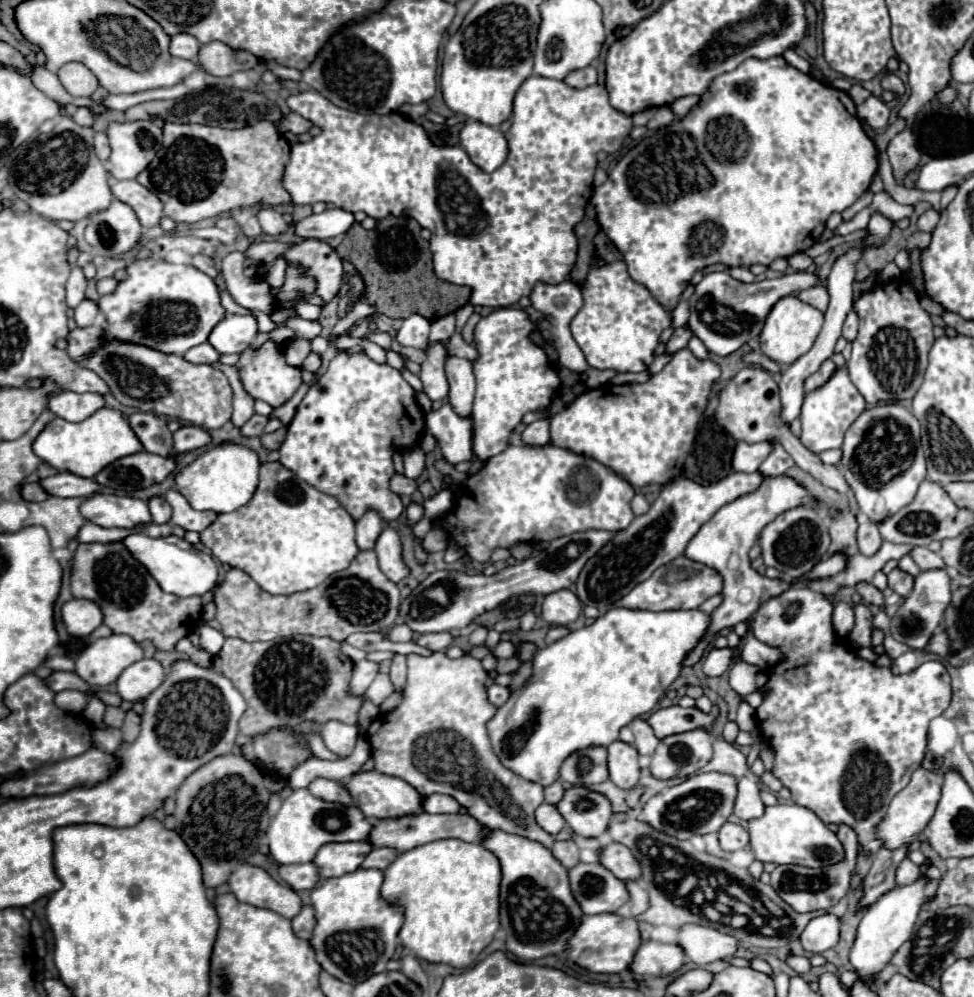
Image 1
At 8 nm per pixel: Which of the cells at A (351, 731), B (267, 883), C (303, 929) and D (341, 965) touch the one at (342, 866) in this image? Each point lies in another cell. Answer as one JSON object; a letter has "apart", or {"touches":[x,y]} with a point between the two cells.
{"A":"apart","B":"apart","C":"apart","D":{"touches":[342,874]}}

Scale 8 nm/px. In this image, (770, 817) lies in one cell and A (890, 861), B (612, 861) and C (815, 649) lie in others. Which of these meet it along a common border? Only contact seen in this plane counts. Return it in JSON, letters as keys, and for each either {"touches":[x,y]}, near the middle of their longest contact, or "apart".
{"A":"apart","B":"apart","C":{"touches":[812,812]}}

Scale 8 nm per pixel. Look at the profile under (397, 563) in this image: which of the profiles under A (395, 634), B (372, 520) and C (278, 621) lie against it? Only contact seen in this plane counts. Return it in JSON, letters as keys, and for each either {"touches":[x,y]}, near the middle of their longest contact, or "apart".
{"A":"apart","B":{"touches":[378,537]},"C":{"touches":[382,570]}}

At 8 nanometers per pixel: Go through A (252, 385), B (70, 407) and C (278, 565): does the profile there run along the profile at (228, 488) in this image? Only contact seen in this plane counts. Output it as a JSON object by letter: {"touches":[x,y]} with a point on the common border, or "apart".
{"A":"apart","B":"apart","C":{"touches":[249,500]}}

